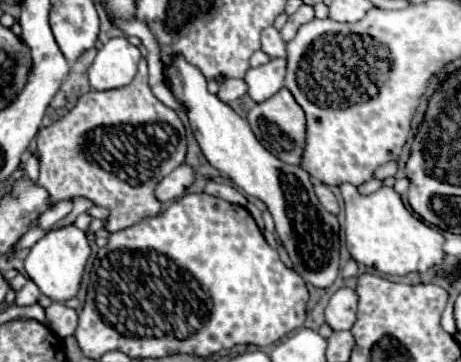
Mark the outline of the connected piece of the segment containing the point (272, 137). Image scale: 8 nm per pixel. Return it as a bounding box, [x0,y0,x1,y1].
[247,88,305,164]

